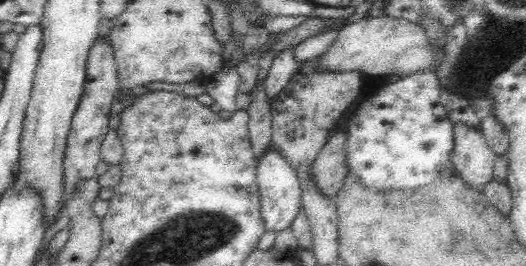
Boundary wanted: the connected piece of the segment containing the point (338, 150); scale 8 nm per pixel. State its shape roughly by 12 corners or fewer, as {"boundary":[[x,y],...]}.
{"boundary":[[334,132],[318,152],[312,177],[326,197],[347,176],[345,132]]}

